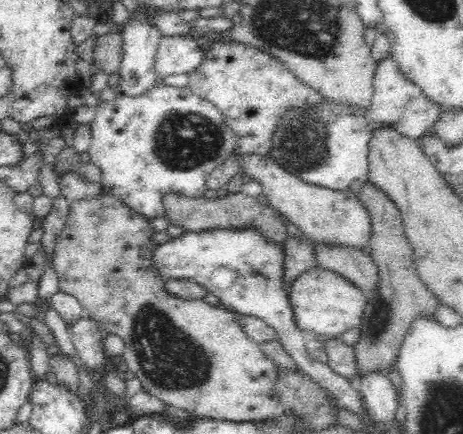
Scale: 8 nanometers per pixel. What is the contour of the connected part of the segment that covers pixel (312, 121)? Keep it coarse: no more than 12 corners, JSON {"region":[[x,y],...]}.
{"region":[[386,54],[365,111],[292,107],[271,156],[343,191],[374,130],[416,139],[442,113]]}

